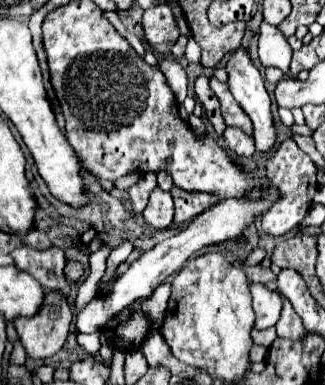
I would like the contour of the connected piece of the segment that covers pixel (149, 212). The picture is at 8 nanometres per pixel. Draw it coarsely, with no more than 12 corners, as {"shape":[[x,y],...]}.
{"shape":[[159,186],[151,192],[143,220],[155,230],[171,226],[173,198]]}

